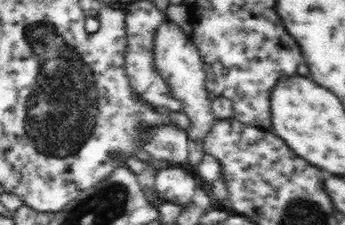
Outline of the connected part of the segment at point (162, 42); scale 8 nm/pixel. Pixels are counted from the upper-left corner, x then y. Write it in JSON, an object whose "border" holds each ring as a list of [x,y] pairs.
{"border":[[[162,21],[159,25],[156,41],[154,41],[153,58],[155,59],[154,63],[158,73],[170,88],[172,98],[182,104],[180,112],[190,120],[189,128],[186,130],[186,135],[189,139],[188,151],[190,156],[186,159],[186,163],[190,165],[193,173],[197,172],[197,167],[206,154],[202,140],[205,133],[208,133],[208,130],[212,129],[212,125],[217,121],[211,109],[212,95],[205,87],[206,75],[203,61],[201,61],[198,49],[191,41],[186,39],[186,35],[172,21]]]}

